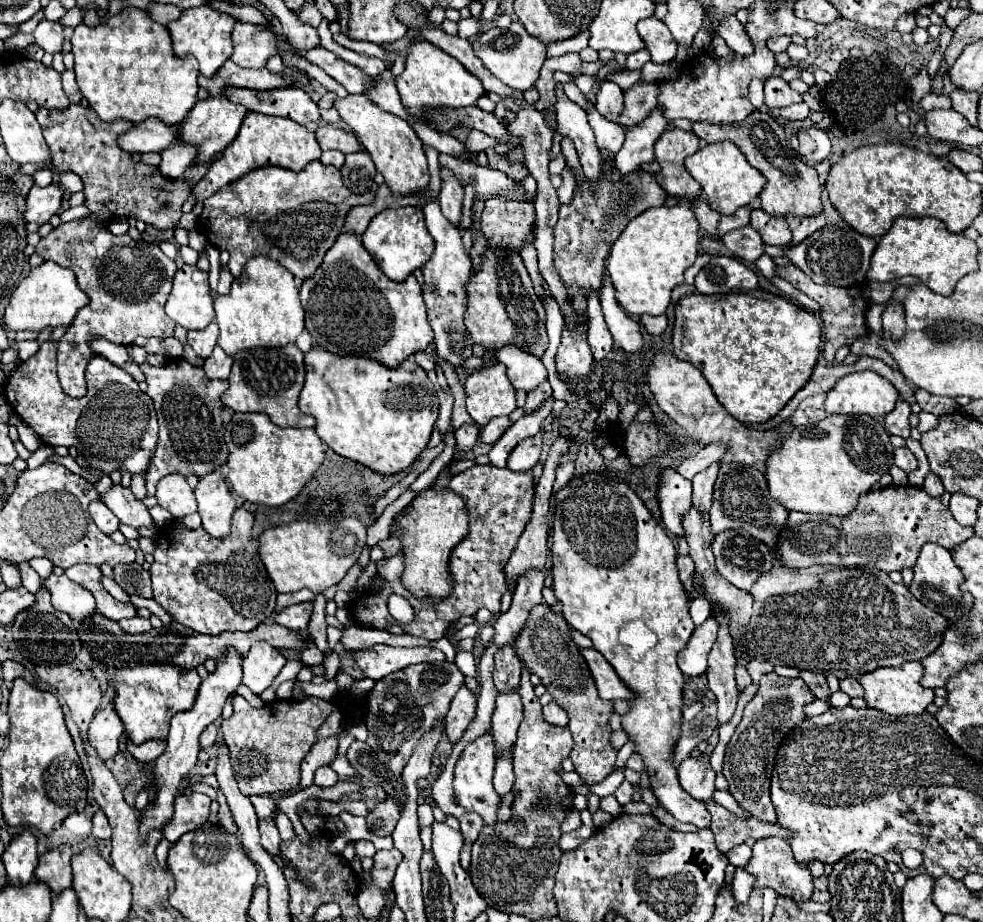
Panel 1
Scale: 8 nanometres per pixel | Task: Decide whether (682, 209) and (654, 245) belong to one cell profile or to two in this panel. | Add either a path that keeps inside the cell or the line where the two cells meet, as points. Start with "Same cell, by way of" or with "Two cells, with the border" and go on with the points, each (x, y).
Same cell, by way of (651, 238)

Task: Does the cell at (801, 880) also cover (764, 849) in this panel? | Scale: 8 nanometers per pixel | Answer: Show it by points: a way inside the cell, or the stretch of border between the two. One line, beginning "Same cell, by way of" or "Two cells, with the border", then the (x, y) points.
Same cell, by way of (768, 856)

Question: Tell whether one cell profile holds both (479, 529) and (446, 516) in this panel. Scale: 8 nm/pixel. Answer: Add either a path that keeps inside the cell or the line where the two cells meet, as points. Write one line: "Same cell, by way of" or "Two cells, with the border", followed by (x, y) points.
Two cells, with the border (450, 560), (453, 549), (467, 537), (470, 525), (469, 510), (467, 509), (465, 499), (457, 492), (452, 492), (449, 487), (449, 483), (453, 478)

